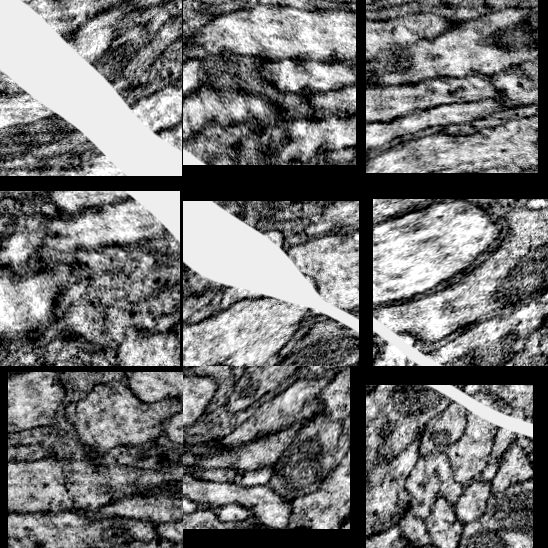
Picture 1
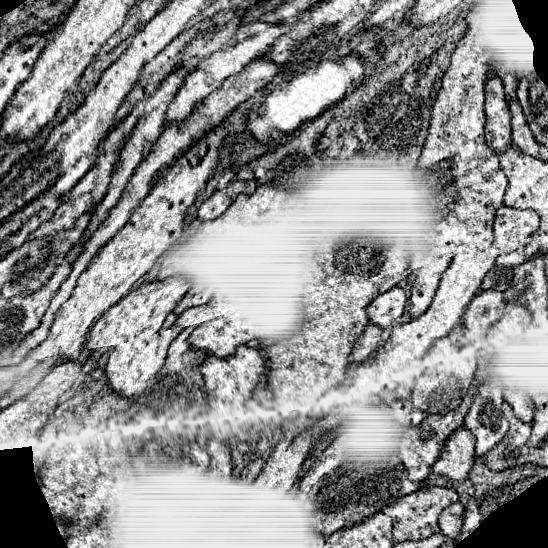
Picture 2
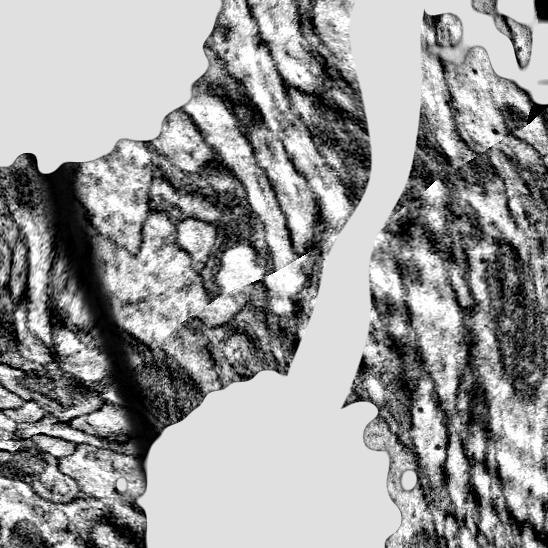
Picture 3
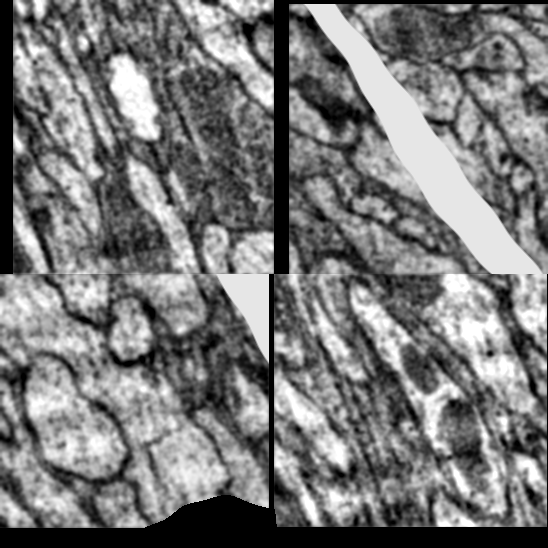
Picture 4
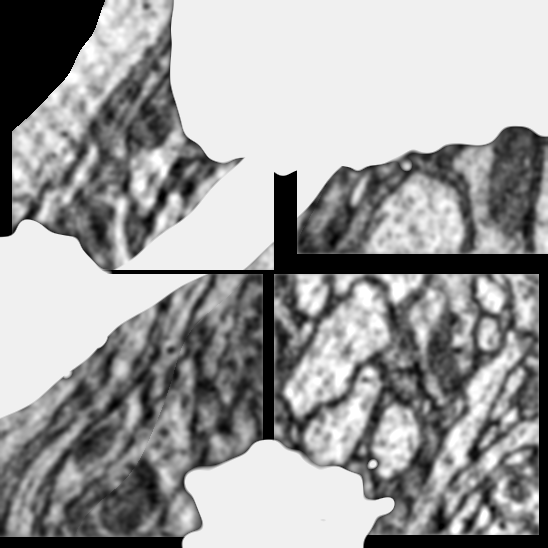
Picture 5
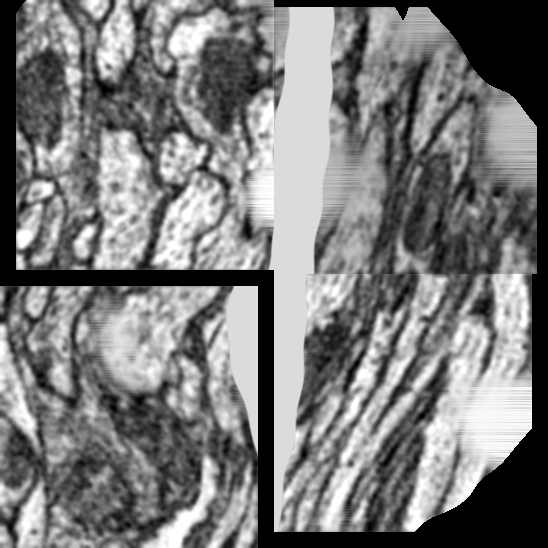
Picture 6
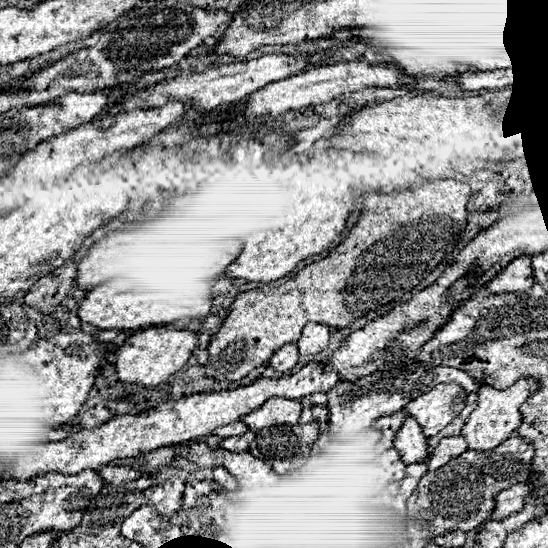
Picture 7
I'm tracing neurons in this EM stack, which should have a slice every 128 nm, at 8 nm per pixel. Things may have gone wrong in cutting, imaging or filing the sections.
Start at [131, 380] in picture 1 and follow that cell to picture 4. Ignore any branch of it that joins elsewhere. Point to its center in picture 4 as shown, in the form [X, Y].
[84, 277]

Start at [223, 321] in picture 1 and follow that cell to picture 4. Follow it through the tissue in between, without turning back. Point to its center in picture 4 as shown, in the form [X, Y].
[71, 433]

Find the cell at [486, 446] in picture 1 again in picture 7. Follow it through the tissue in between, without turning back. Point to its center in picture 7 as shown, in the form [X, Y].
[437, 409]

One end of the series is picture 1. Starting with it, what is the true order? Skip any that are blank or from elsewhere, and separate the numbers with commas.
1, 5, 7, 3, 2, 6, 4

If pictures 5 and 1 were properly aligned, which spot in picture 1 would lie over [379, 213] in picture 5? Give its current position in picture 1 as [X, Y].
[330, 237]

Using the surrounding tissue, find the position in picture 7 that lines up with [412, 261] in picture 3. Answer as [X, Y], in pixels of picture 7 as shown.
[255, 81]

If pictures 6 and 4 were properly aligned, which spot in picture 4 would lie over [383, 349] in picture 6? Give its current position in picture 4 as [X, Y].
[367, 320]

